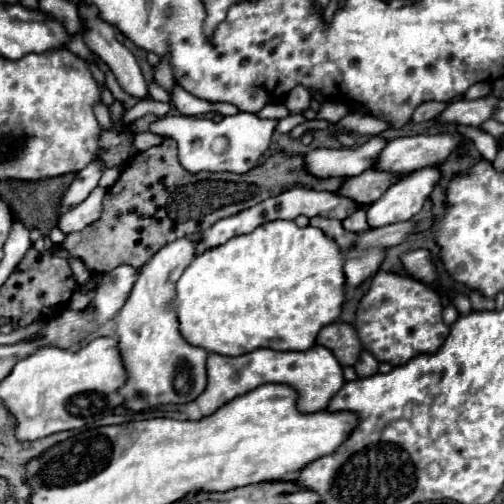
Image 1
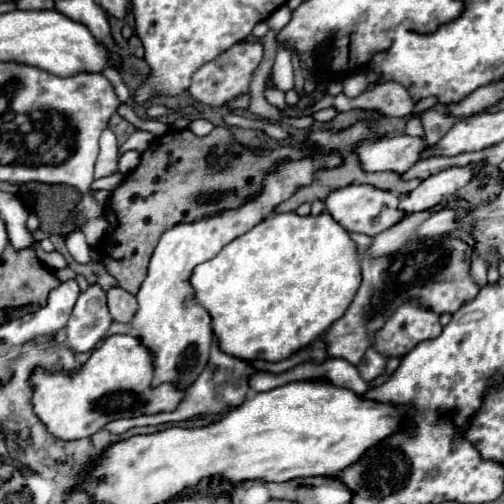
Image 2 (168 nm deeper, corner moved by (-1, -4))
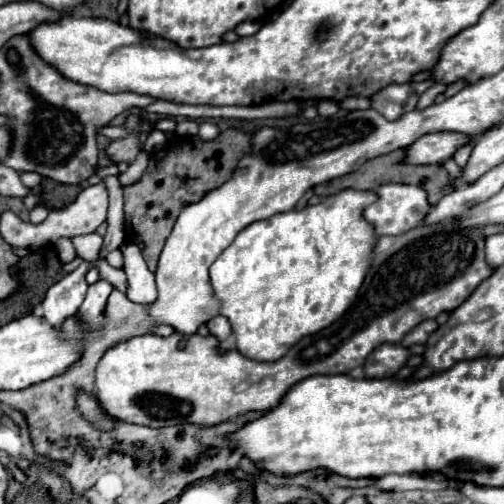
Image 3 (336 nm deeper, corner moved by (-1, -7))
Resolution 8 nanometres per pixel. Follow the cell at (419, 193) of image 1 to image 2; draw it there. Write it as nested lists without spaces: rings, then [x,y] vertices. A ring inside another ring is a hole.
[[[479,164],[475,168],[449,168],[439,174],[433,174],[427,180],[423,180],[415,190],[401,196],[399,210],[403,210],[405,214],[429,210],[441,200],[453,198],[455,192],[459,192],[465,184],[469,184],[469,180],[477,176],[483,168],[485,164]]]

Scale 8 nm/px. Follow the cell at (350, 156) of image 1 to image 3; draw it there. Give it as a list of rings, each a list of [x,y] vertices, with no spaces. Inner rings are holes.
[[[441,131],[441,133],[423,135],[413,145],[407,147],[405,161],[415,163],[415,165],[445,163],[445,161],[453,159],[457,149],[469,145],[471,141],[473,141],[473,137],[467,137],[465,133],[455,133],[455,131]]]

